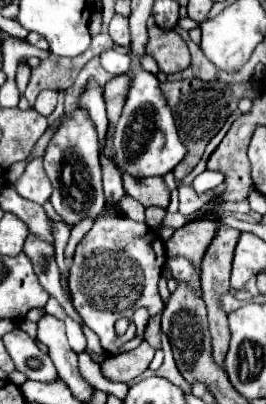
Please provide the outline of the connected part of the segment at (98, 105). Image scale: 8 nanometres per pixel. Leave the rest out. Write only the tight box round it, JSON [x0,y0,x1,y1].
[79,80,109,138]

